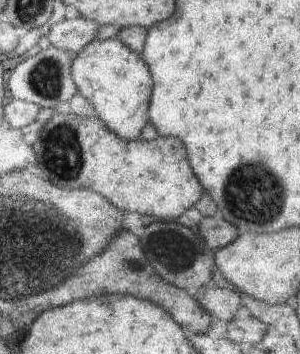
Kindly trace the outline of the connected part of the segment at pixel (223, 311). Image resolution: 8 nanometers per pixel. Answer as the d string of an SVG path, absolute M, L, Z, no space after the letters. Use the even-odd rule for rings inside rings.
M209 284L193 294L196 301L213 316L215 321L220 320L226 324L233 320L235 312L244 306L240 292L218 288L214 284Z

